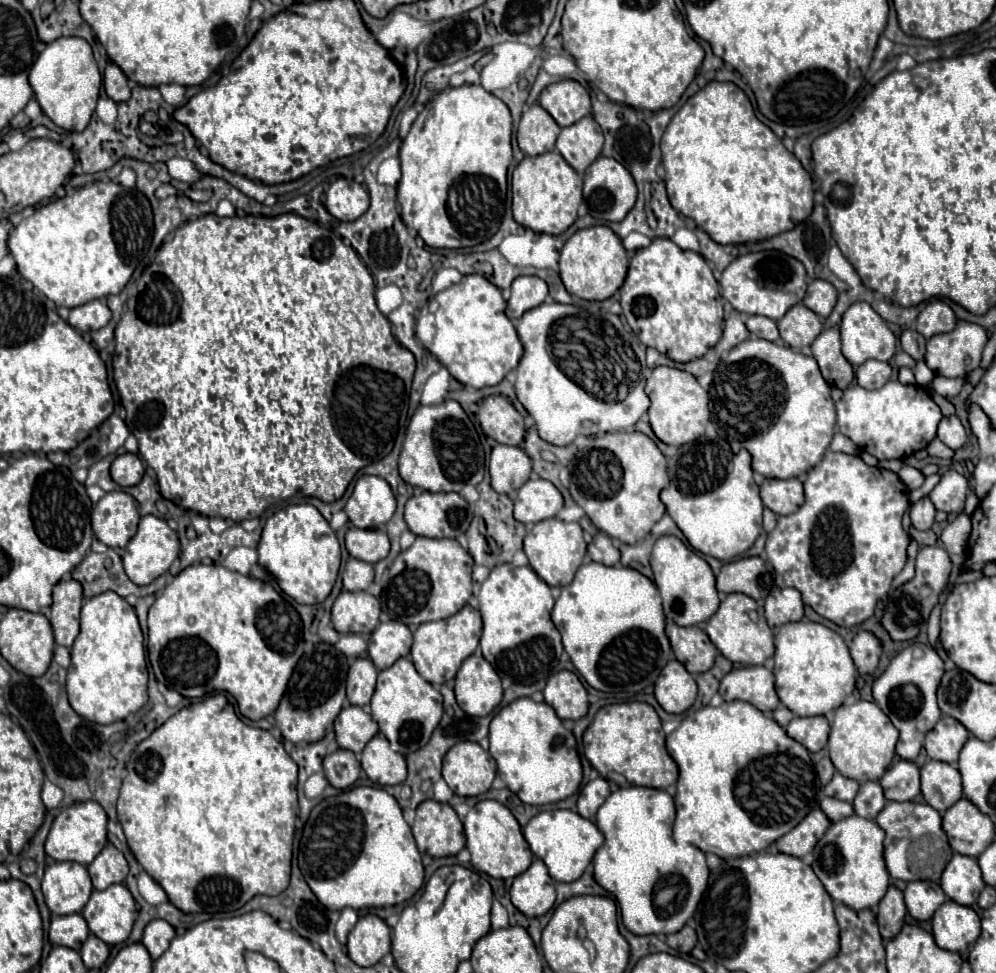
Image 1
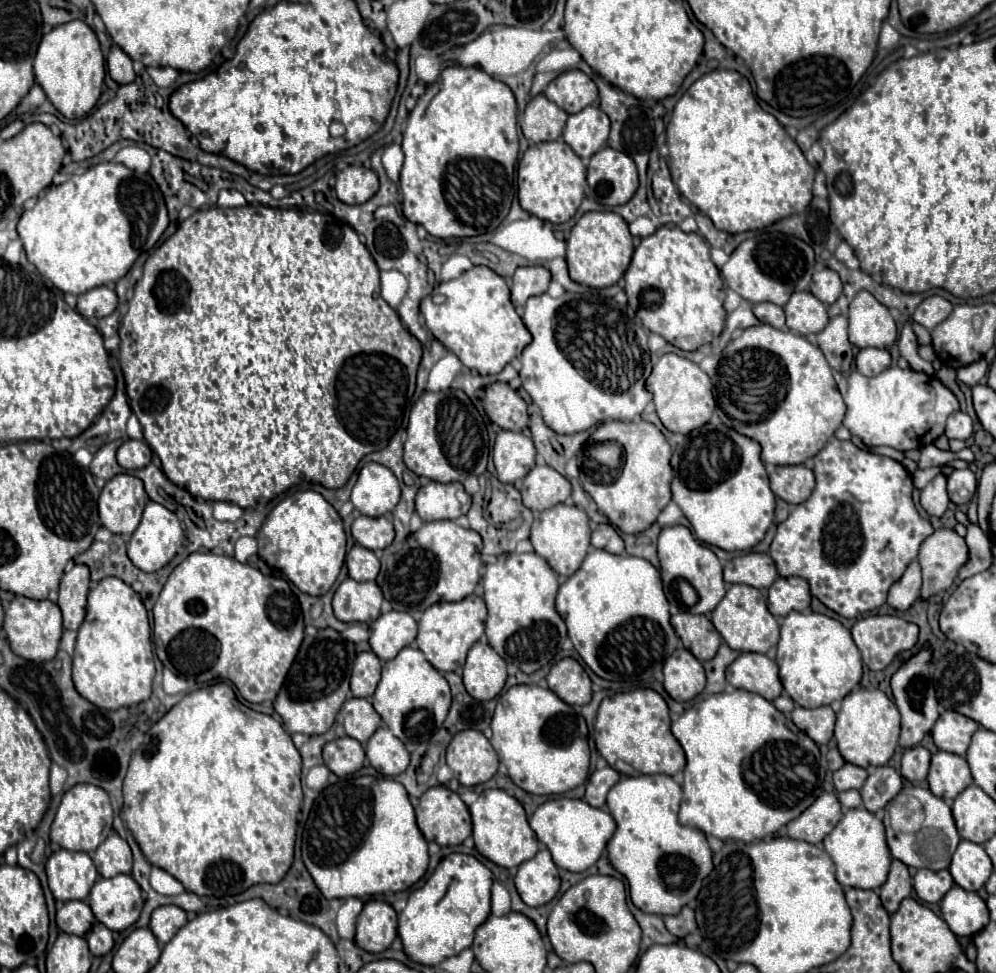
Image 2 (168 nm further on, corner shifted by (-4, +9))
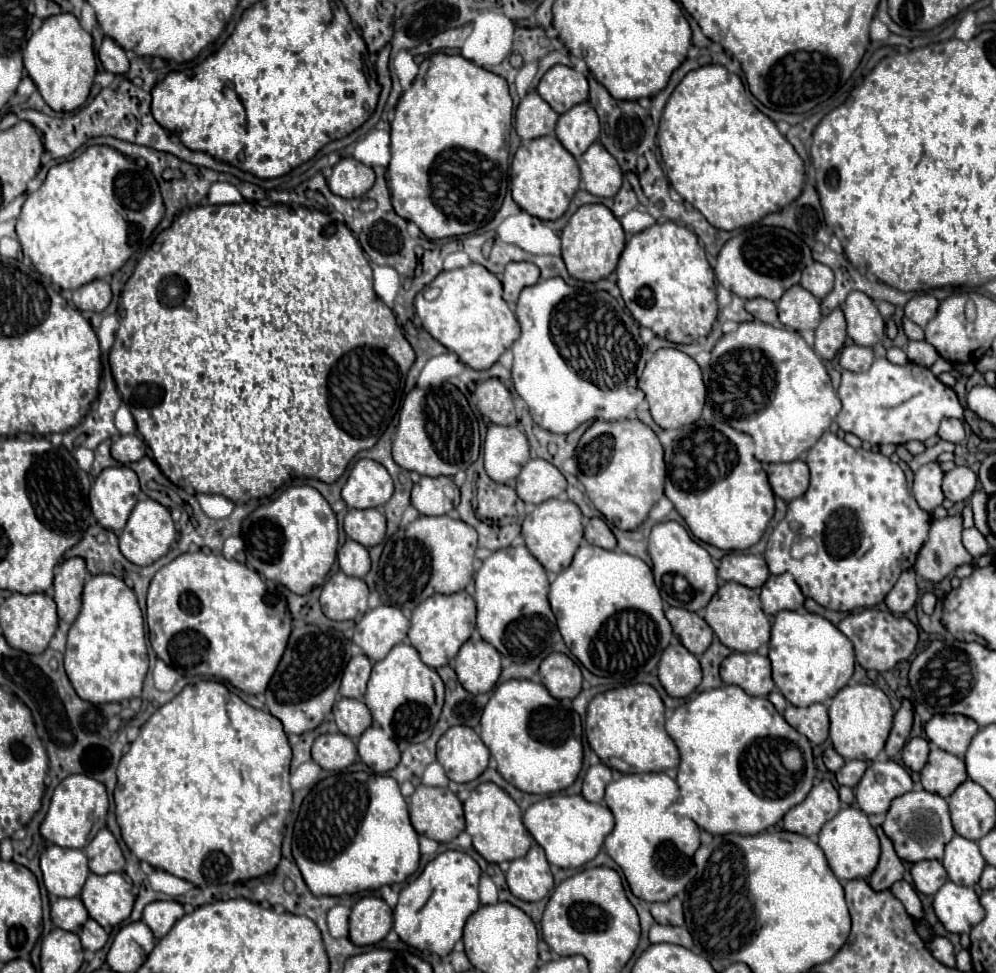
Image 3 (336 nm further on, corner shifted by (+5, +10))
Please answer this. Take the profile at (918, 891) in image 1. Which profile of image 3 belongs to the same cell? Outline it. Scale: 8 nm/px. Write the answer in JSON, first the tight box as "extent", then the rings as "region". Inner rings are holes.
{"extent":[911,860,947,894],"region":[[[923,860],[923,862],[913,864],[911,878],[913,878],[913,886],[915,886],[917,892],[921,892],[921,894],[935,894],[939,890],[939,886],[945,884],[947,872],[945,872],[941,862],[937,862],[937,860]]]}

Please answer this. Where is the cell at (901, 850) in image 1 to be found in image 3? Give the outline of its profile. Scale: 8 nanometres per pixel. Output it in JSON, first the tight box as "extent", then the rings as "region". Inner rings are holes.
{"extent":[881,790,955,864],"region":[[[913,790],[913,792],[907,792],[907,794],[895,798],[891,802],[891,808],[889,808],[887,818],[885,818],[885,822],[883,822],[881,828],[891,838],[891,842],[895,846],[895,852],[899,854],[899,858],[905,860],[905,862],[911,862],[911,864],[915,864],[919,860],[941,860],[945,844],[955,834],[953,826],[951,826],[947,802],[941,796],[925,792],[925,790]],[[909,814],[911,814],[913,820],[903,820]],[[899,820],[901,820],[901,824],[899,824]],[[903,826],[905,826],[905,830],[903,830]],[[909,828],[913,830],[913,838],[909,834]]]}

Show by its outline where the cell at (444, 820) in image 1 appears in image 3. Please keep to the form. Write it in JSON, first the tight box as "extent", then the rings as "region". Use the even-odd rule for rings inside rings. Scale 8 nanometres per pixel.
{"extent":[409,786,465,842],"region":[[[417,786],[409,798],[409,816],[417,834],[451,842],[465,830],[463,806],[449,788]]]}

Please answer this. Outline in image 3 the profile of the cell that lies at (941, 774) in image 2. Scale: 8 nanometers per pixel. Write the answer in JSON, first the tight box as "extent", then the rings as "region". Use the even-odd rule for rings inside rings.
{"extent":[921,748,967,798],"region":[[[931,748],[929,760],[921,770],[921,784],[927,792],[947,798],[965,780],[967,780],[967,770],[959,756],[953,756],[939,748]]]}

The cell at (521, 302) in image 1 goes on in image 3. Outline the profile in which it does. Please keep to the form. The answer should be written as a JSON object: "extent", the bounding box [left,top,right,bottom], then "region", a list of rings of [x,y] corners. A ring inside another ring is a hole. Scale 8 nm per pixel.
{"extent":[501,262,539,302],"region":[[[509,262],[501,282],[503,282],[503,300],[517,302],[523,288],[539,282],[539,268],[529,262]]]}

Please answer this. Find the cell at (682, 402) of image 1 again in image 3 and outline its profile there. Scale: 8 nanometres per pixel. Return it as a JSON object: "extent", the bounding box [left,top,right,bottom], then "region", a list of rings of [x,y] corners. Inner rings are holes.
{"extent":[639,348,705,430],"region":[[[661,348],[653,354],[639,378],[639,388],[645,392],[653,420],[667,430],[689,426],[701,416],[701,410],[705,406],[705,384],[701,370],[693,358],[677,348]]]}

